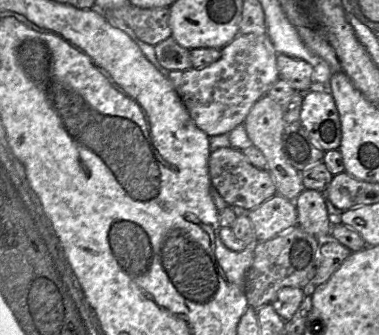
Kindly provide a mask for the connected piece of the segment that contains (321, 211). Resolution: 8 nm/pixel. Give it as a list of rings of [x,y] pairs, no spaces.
[[[303,190],[294,201],[297,210],[297,227],[316,237],[320,245],[330,238],[331,226],[323,193]]]

